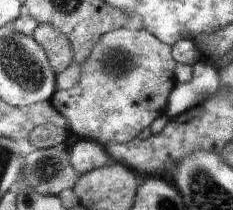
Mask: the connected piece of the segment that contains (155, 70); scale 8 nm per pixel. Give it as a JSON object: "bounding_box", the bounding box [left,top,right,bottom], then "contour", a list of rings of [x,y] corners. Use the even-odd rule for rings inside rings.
{"bounding_box":[50,27,178,148],"contour":[[[122,27],[111,30],[100,36],[88,58],[80,64],[82,74],[78,82],[70,90],[56,89],[50,100],[52,106],[66,118],[69,133],[84,141],[98,142],[104,148],[111,143],[130,142],[166,112],[168,96],[178,83],[174,72],[178,63],[174,61],[171,50],[172,47],[146,29],[128,30]]]}

